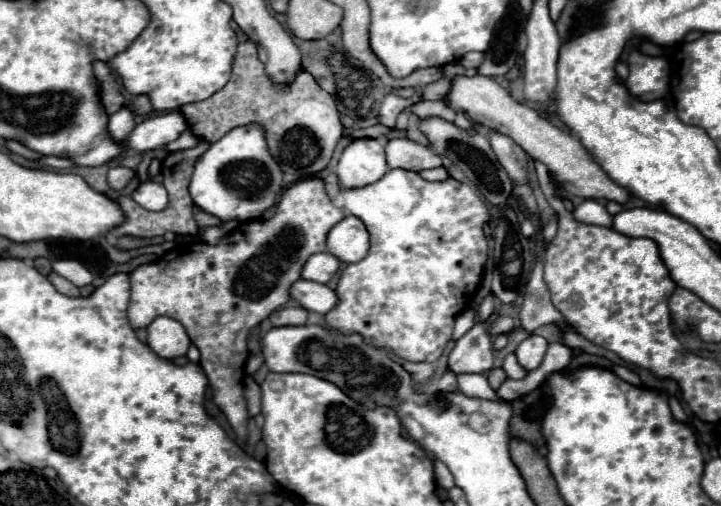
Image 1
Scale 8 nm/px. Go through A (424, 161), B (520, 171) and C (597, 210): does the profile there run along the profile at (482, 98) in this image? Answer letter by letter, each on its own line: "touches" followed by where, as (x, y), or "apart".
A: apart
B: touches (511, 139)
C: touches (593, 199)

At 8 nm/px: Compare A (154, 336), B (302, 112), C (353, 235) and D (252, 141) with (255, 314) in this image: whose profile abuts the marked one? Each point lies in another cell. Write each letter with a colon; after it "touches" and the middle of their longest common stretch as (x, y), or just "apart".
A: touches (176, 321)
B: touches (305, 178)
C: touches (330, 230)
D: touches (250, 219)

